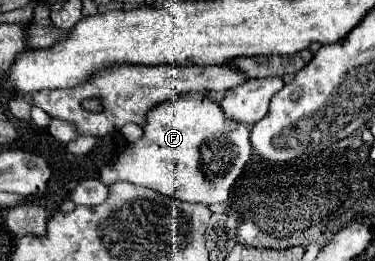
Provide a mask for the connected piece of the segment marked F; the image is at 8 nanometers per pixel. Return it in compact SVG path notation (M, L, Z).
M189 93L153 107L147 113L147 125L143 127L143 137L131 143L113 167L103 167L99 179L105 185L117 181L131 181L135 185L149 187L153 191L189 203L203 203L203 205L225 203L229 199L231 185L241 175L245 163L251 159L252 152L249 127L231 123L223 115L221 107L213 103L209 97L201 93Z

